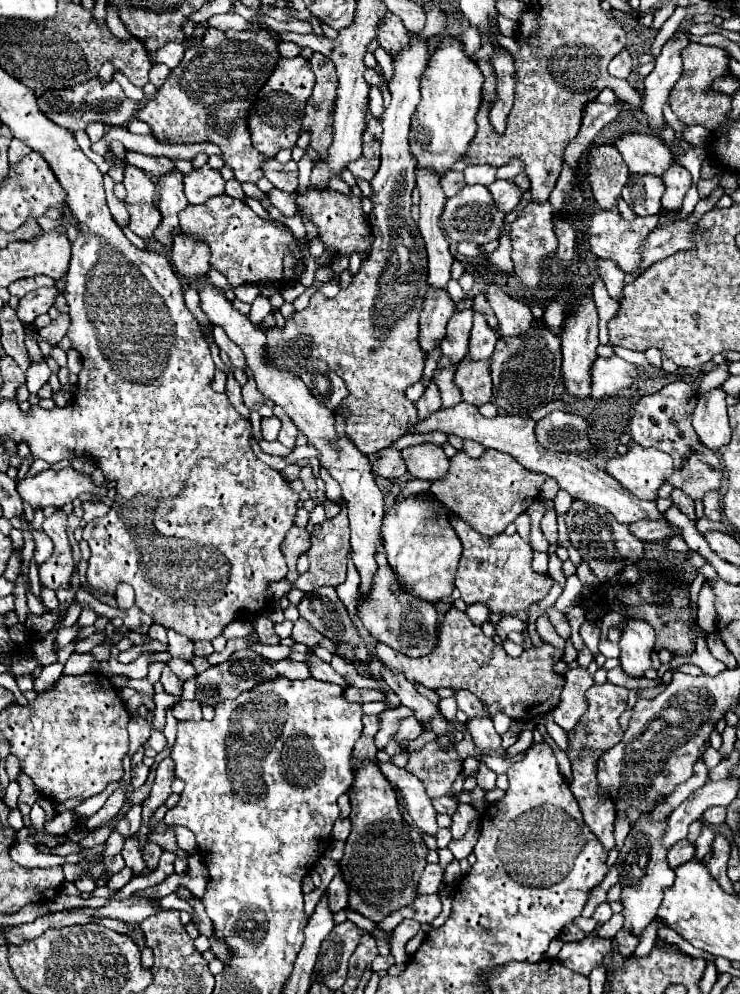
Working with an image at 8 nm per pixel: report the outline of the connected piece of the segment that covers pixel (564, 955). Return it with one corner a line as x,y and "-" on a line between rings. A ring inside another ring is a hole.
585,937
575,943
565,943
557,959
571,971
589,975
589,971
603,963
603,957
611,953
611,941
603,937

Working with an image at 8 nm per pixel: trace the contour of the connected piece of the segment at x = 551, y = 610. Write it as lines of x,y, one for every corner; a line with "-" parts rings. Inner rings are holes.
551,606
546,610
549,615
549,620
556,632
566,641
569,641
571,638
571,627
568,622
565,620
564,614
560,611
557,611
555,607

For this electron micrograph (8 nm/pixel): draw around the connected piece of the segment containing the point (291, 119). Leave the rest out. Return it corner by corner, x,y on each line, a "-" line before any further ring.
297,55
291,59
281,59
265,87
261,89
259,101
253,105
253,113
249,115
249,131
253,137
255,149
265,157
275,157
281,149
293,147
301,133
301,117
307,105
307,99
313,93
315,77
309,59

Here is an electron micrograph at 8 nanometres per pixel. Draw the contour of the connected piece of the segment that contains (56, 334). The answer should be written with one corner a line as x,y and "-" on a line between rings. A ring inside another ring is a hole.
61,313
55,321
51,321
47,327
39,329
41,337
43,339
51,339
53,343
57,343
57,339
63,339
65,337
65,331
69,327
69,315
67,313

